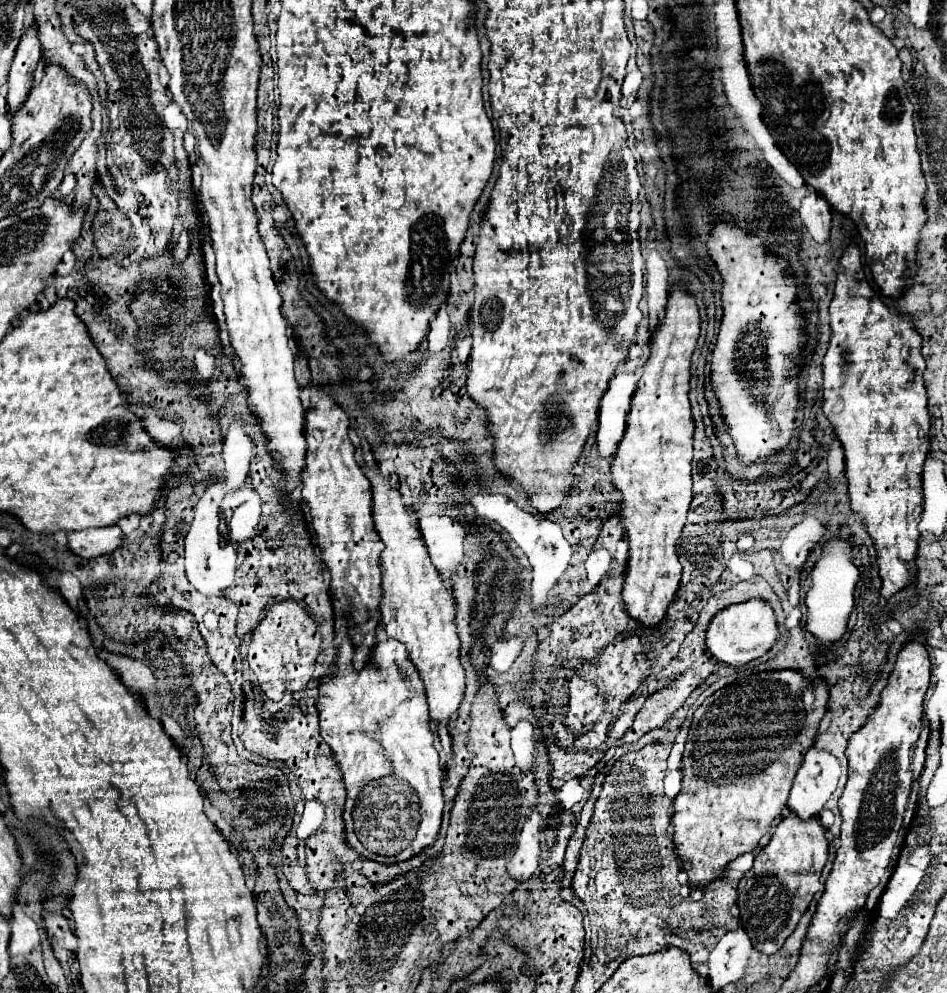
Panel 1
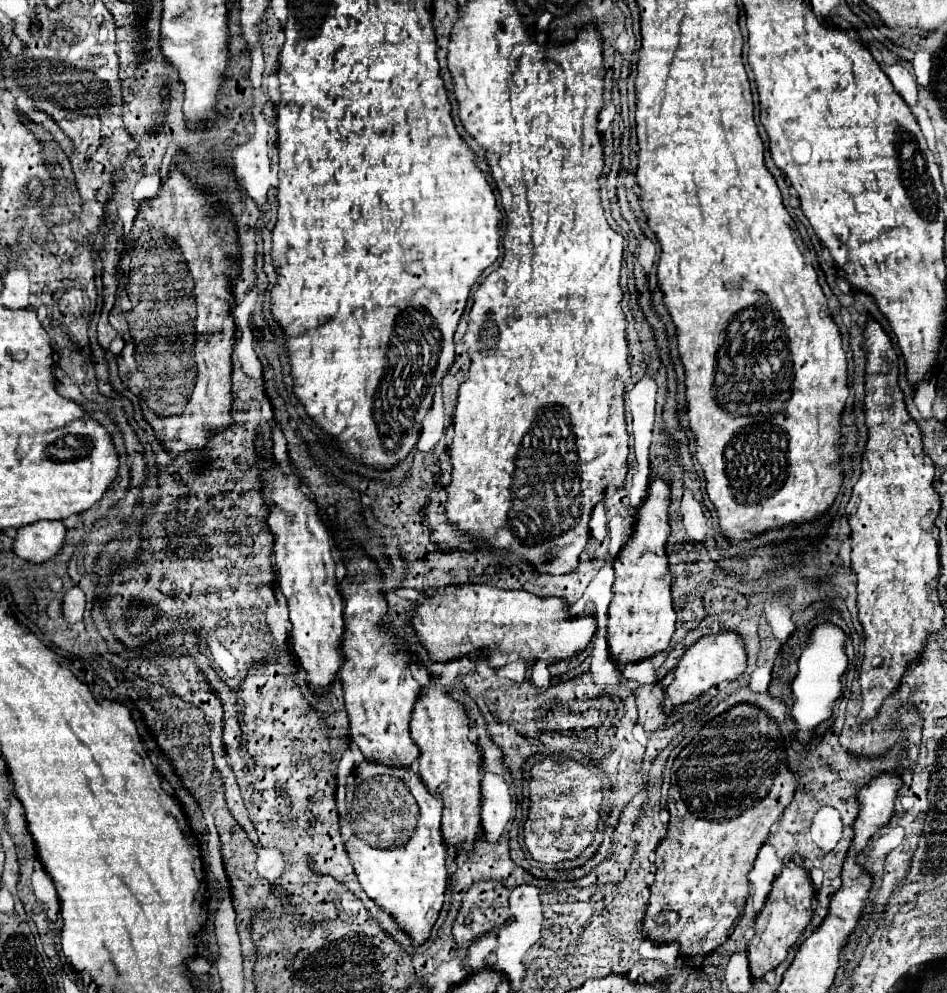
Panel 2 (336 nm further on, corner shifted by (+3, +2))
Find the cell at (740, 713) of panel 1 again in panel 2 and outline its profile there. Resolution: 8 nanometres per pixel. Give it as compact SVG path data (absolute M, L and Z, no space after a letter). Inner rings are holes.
M738 704L710 720L678 754L668 792L668 836L656 850L656 878L642 930L654 944L678 944L688 966L700 970L704 956L724 944L748 898L748 872L770 826L796 792L796 776L786 766L778 726L764 710Z

